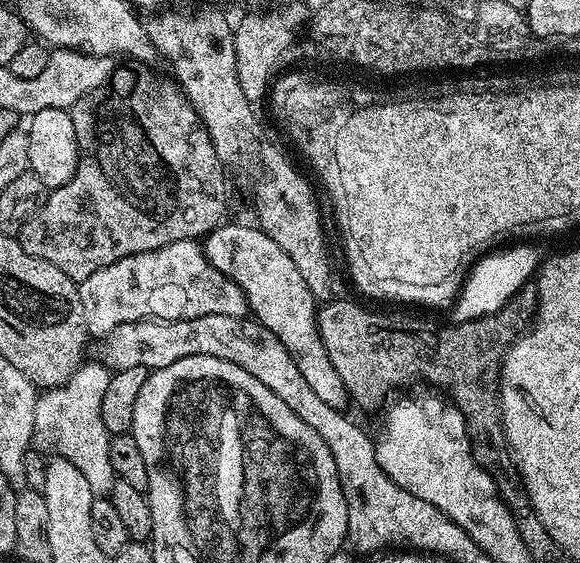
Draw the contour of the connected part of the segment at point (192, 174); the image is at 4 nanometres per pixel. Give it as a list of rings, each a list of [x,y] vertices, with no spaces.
[[[119,66],[116,67],[115,71],[111,74],[109,84],[110,88],[112,88],[111,93],[109,93],[107,97],[102,96],[104,94],[102,91],[96,90],[92,92],[90,96],[83,96],[80,98],[79,101],[77,101],[77,103],[75,103],[73,107],[69,109],[71,114],[71,121],[75,127],[75,140],[77,143],[79,143],[79,164],[77,167],[75,167],[75,172],[73,175],[71,175],[71,181],[68,184],[62,184],[60,188],[54,189],[54,191],[52,191],[50,195],[44,199],[43,207],[40,208],[39,211],[36,212],[30,220],[26,220],[22,228],[19,229],[17,233],[17,239],[20,246],[25,250],[25,254],[29,254],[33,258],[41,258],[45,262],[49,262],[53,266],[57,266],[57,270],[61,270],[71,280],[82,282],[85,278],[89,278],[95,272],[100,272],[101,269],[107,268],[113,262],[117,262],[121,258],[125,258],[126,256],[133,254],[141,254],[145,251],[155,251],[161,246],[169,246],[173,242],[181,242],[182,240],[198,241],[200,238],[206,237],[207,233],[210,232],[211,229],[219,227],[221,221],[224,219],[223,211],[225,211],[227,208],[227,180],[229,184],[228,173],[225,171],[223,163],[221,163],[217,158],[217,150],[214,146],[211,145],[211,139],[207,136],[199,117],[196,116],[195,107],[191,105],[190,100],[188,100],[187,97],[183,95],[178,83],[170,83],[171,84],[158,84],[158,82],[154,80],[152,74],[149,72],[135,73],[131,68],[123,68],[123,66]]]

